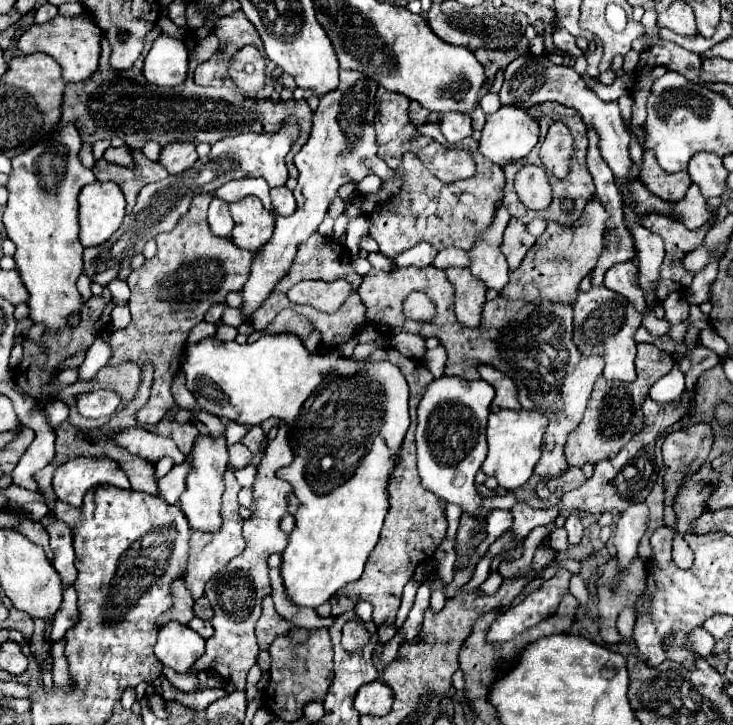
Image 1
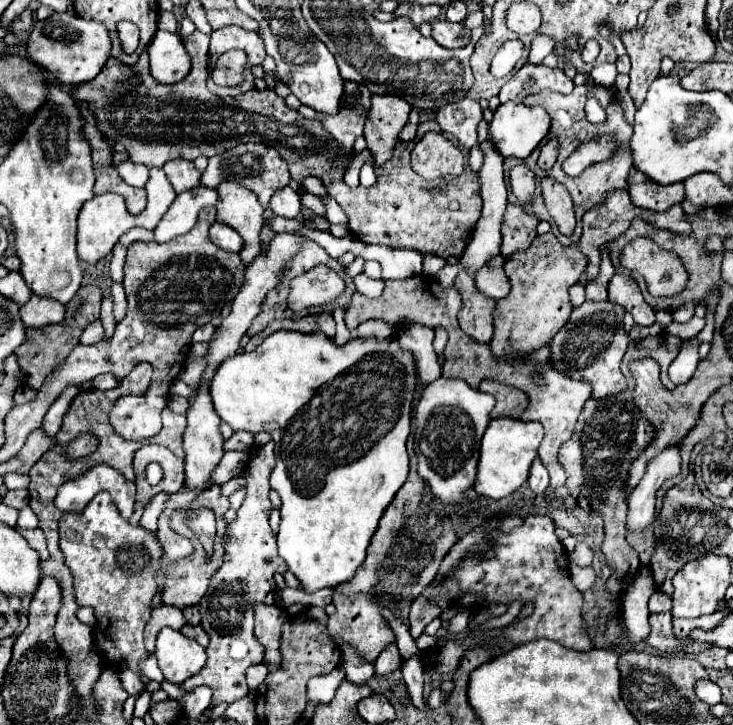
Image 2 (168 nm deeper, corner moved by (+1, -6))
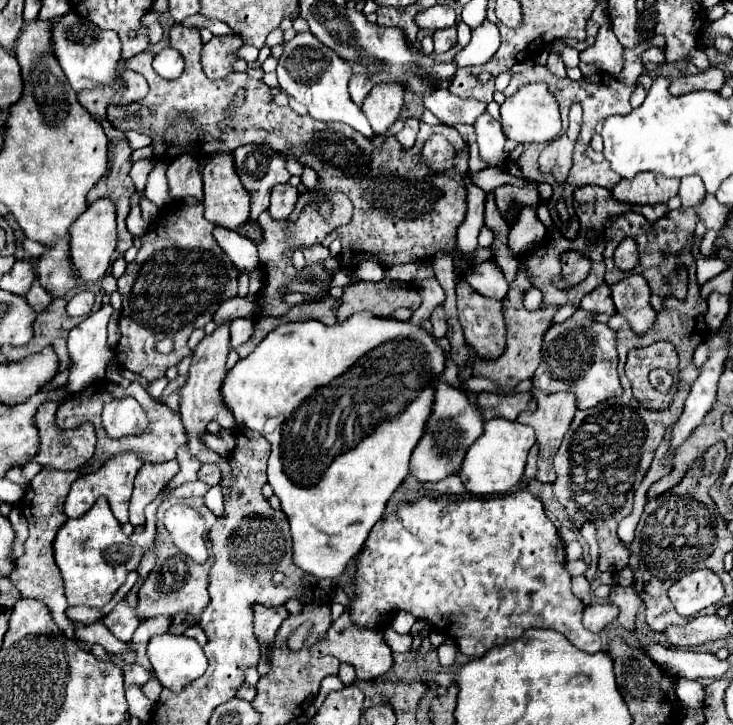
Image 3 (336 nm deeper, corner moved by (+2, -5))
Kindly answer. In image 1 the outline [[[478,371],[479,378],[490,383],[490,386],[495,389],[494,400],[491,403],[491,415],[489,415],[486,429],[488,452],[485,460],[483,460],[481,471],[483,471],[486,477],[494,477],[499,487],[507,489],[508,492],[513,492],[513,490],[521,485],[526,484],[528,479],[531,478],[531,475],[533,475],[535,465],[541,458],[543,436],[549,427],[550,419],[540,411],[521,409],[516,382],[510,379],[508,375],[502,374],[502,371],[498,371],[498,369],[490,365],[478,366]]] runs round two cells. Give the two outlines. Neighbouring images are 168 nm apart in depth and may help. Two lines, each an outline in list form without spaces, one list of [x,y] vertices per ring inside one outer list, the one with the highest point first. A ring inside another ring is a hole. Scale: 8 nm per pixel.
[[[490,365],[478,366],[478,371],[479,378],[490,383],[490,386],[495,389],[494,400],[491,403],[491,412],[521,410],[519,392],[515,381]]]
[[[521,409],[491,412],[486,429],[488,452],[483,460],[481,471],[486,477],[494,477],[498,486],[507,489],[508,492],[513,492],[526,484],[541,458],[543,436],[549,424],[550,419],[540,411]]]

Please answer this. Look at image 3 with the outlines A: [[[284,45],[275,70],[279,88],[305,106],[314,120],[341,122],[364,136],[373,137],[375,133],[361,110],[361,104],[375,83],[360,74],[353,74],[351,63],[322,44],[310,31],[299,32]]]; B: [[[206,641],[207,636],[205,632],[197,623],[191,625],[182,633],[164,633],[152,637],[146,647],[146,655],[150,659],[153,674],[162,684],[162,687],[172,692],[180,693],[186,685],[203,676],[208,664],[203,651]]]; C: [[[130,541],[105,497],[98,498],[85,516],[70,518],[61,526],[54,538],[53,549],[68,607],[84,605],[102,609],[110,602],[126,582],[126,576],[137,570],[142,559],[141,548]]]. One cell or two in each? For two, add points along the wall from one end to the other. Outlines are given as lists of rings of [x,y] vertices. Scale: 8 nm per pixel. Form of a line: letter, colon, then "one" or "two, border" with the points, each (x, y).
A: two, border (353, 74), (348, 81), (348, 93), (360, 107)
B: two, border (180, 633), (192, 637), (202, 647)
C: one

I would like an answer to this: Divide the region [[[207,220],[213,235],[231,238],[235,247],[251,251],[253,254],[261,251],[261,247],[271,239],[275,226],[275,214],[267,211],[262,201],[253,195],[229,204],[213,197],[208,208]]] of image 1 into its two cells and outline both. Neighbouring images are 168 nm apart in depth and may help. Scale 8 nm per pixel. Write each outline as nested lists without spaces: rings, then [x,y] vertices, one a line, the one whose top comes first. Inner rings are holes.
[[[253,195],[230,202],[229,211],[235,224],[231,233],[234,246],[253,254],[261,251],[273,235],[275,214],[267,211],[262,201]]]
[[[213,197],[208,208],[207,220],[213,235],[231,238],[235,224],[226,201]]]

